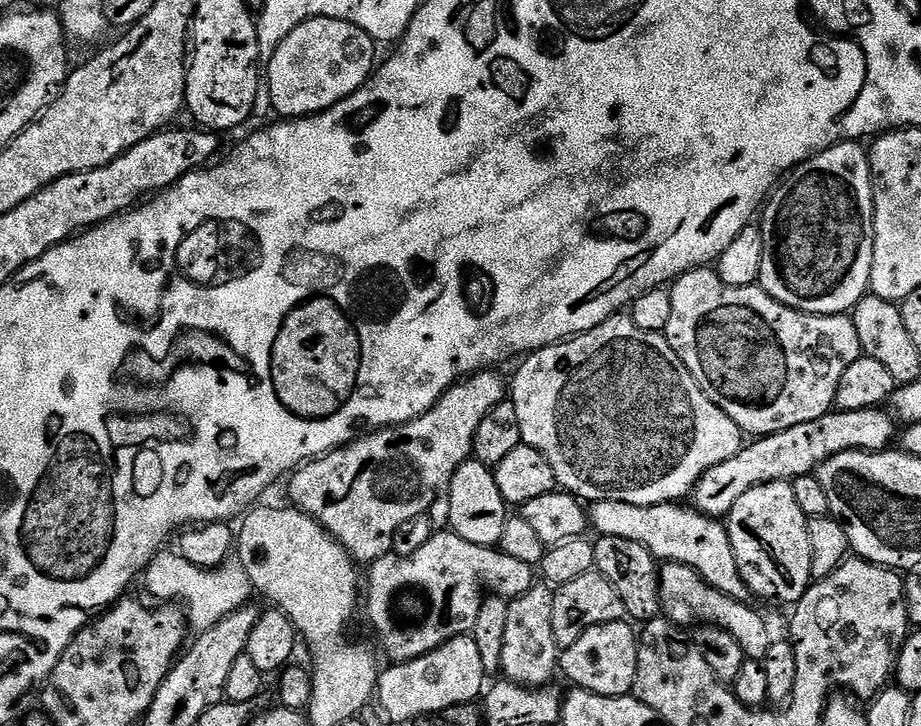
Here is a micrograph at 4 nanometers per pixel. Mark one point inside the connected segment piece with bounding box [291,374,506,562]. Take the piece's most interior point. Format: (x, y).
(362, 493)

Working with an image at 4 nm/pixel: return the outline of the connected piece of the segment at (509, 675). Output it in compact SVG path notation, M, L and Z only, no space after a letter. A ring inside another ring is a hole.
M537 583L529 592L522 594L507 605L506 634L502 646L502 662L500 672L503 679L521 688L542 688L549 683L552 675L558 672L558 649L554 642L554 592L549 585Z

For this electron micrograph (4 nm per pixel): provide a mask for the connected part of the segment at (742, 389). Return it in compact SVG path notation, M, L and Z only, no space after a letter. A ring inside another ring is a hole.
M705 266L684 273L671 285L672 301L670 302L670 322L664 327L663 335L668 337L668 345L678 354L678 358L690 370L690 374L702 386L706 398L714 402L736 425L741 433L753 432L753 437L768 436L771 432L781 432L790 426L798 426L802 422L813 421L814 418L822 417L827 412L833 411L836 400L836 391L841 391L845 383L848 368L855 360L861 359L862 349L858 342L858 330L854 330L854 322L847 315L843 316L811 316L809 312L799 312L797 308L787 308L782 302L770 298L763 288L753 286L726 286L722 278L717 276L711 267Z

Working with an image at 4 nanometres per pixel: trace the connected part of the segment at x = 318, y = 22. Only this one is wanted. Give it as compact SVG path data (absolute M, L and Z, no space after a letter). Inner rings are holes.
M315 16L303 20L281 44L271 49L272 57L266 60L266 96L272 99L272 108L280 118L303 118L314 116L317 112L325 112L339 100L352 96L368 80L374 71L376 60L377 41L371 40L368 35L356 24L351 24L338 18Z

